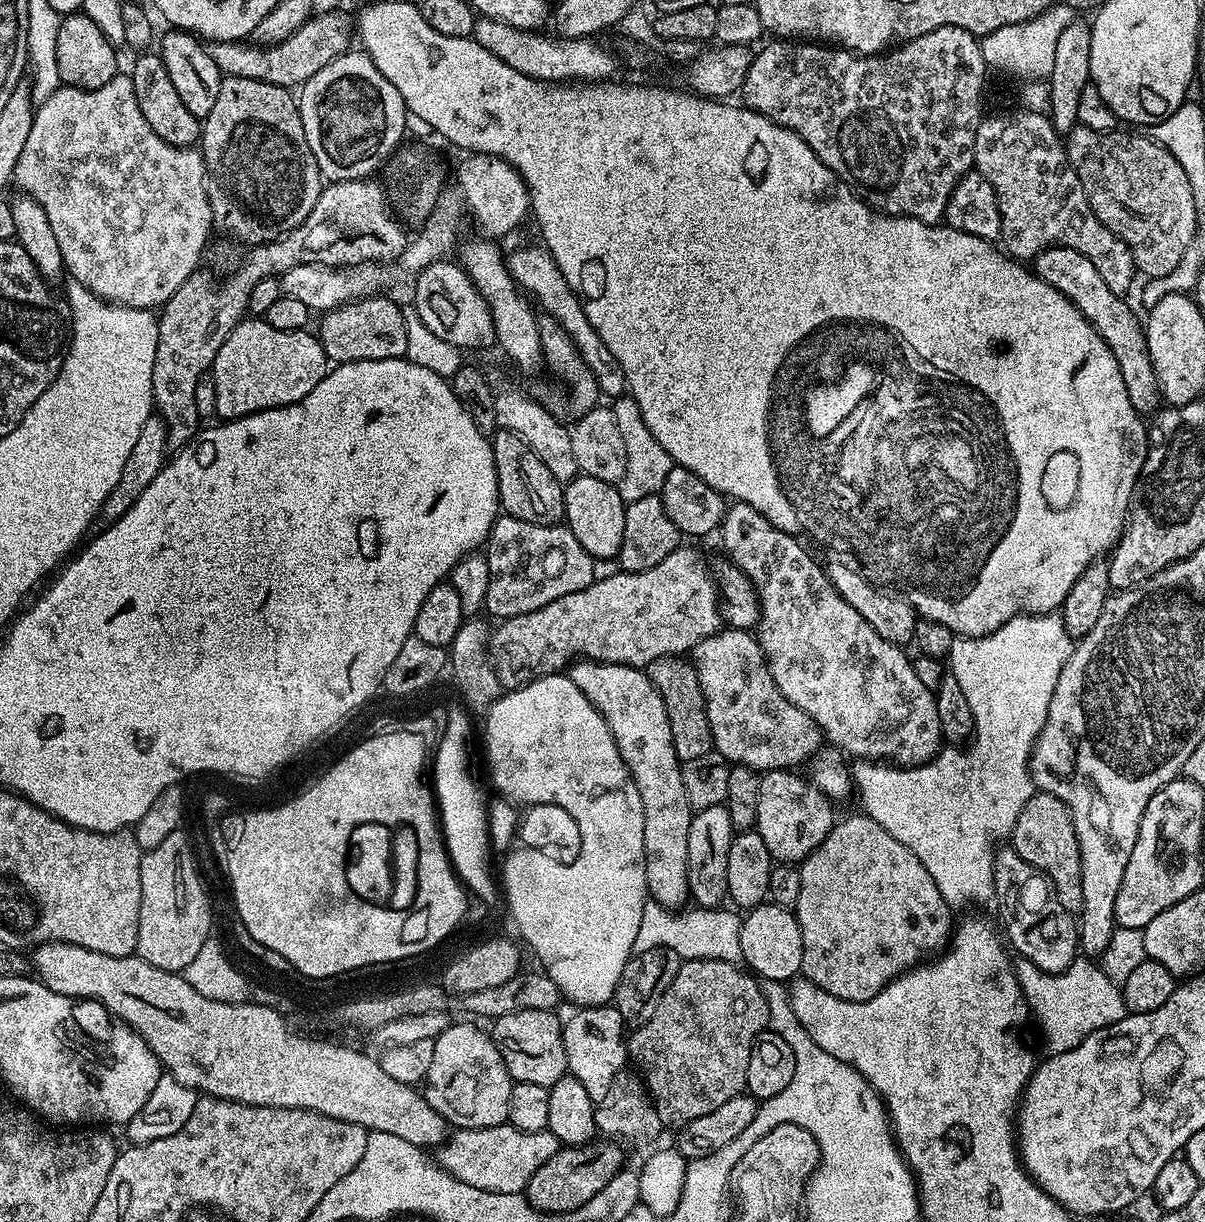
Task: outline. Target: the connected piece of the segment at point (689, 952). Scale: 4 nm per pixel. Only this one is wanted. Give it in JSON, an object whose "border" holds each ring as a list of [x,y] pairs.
{"border":[[[649,898],[644,901],[642,922],[638,922],[638,934],[634,937],[632,951],[645,952],[655,948],[674,950],[674,954],[678,954],[681,961],[714,959],[737,963],[742,957],[741,913],[728,906],[692,906],[687,910],[664,908],[656,900]]]}

